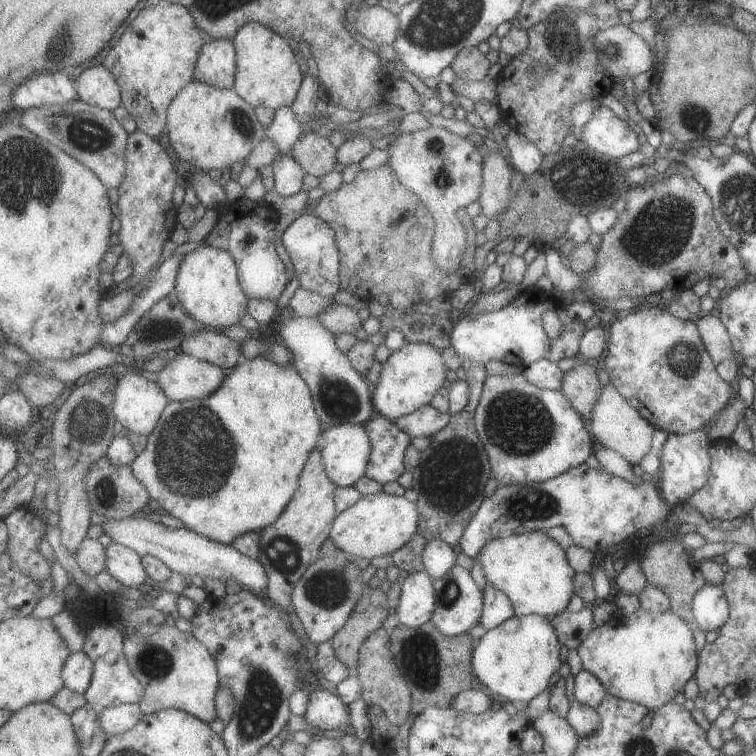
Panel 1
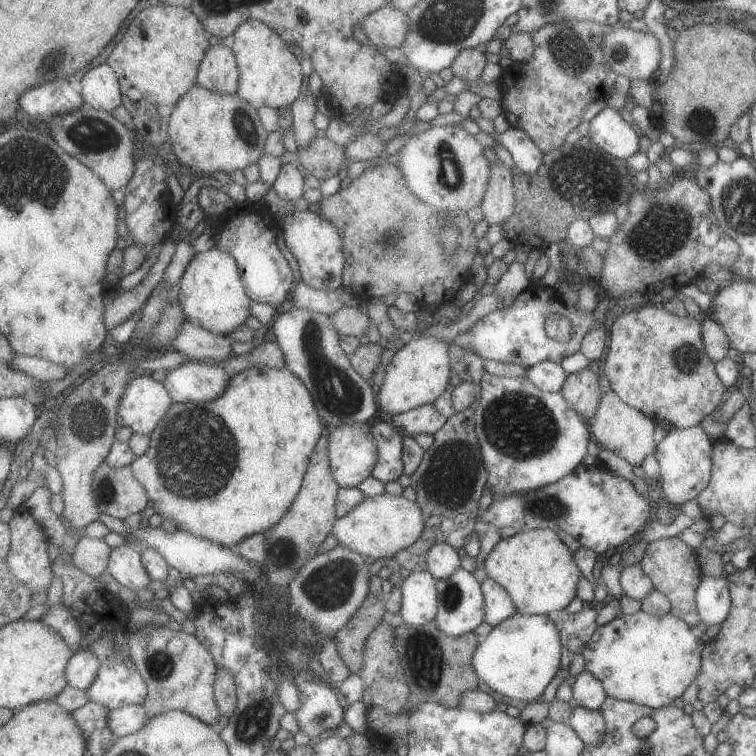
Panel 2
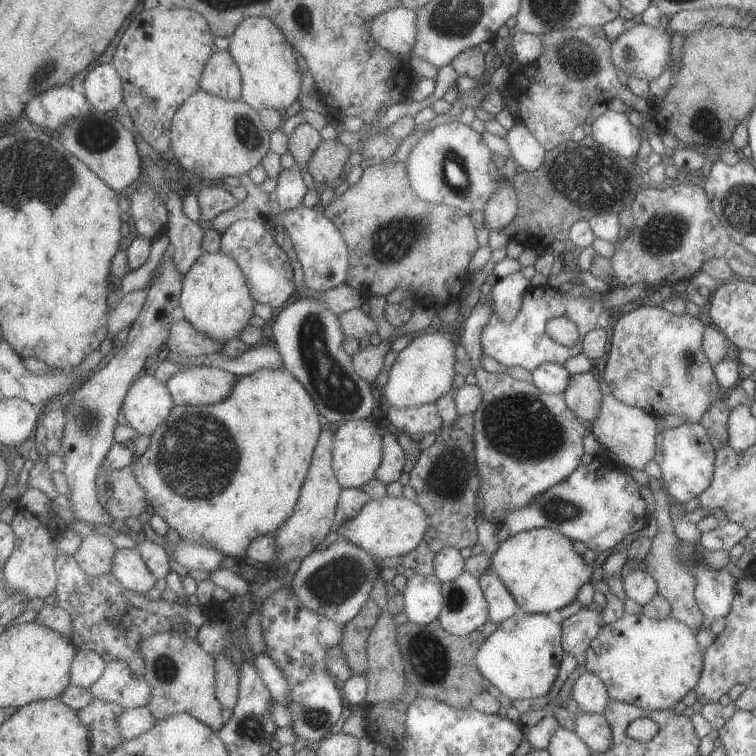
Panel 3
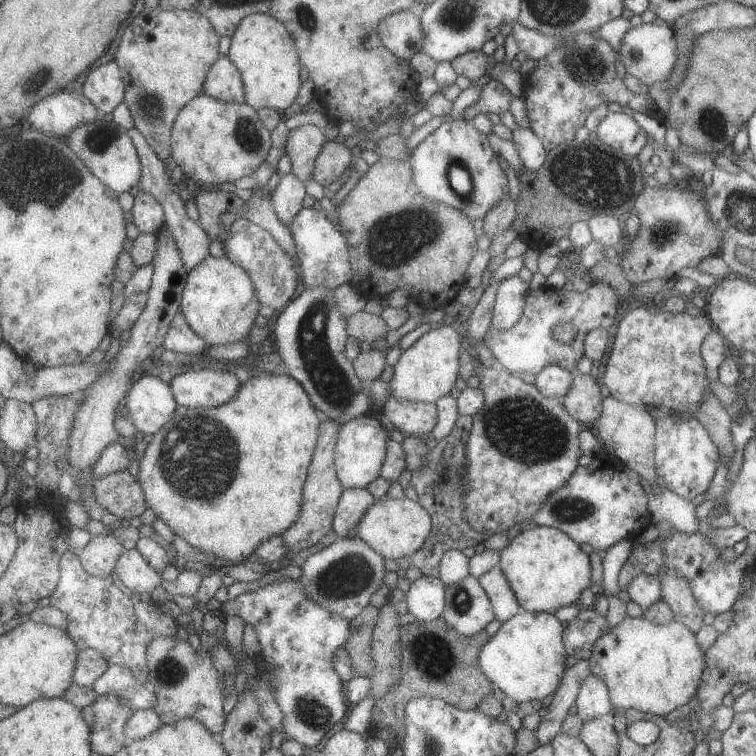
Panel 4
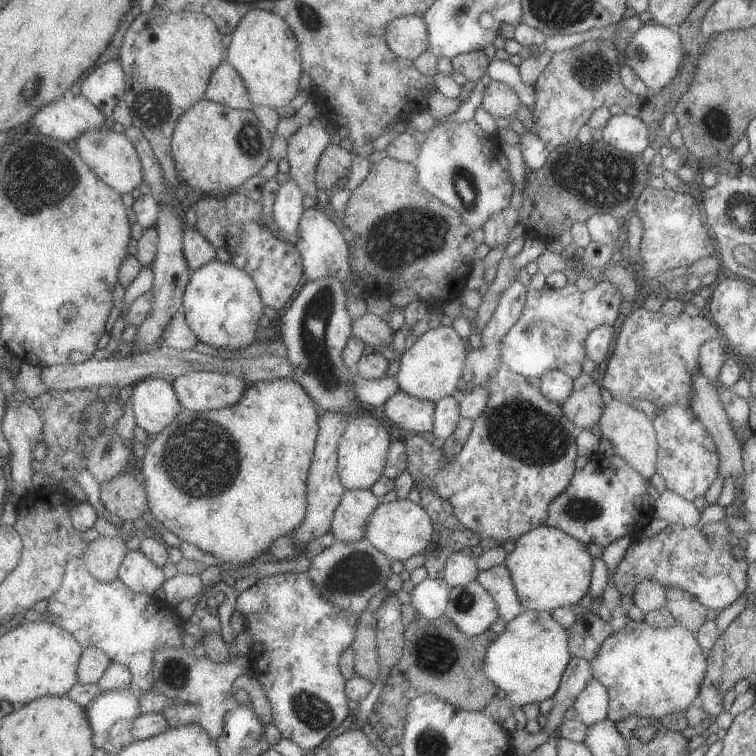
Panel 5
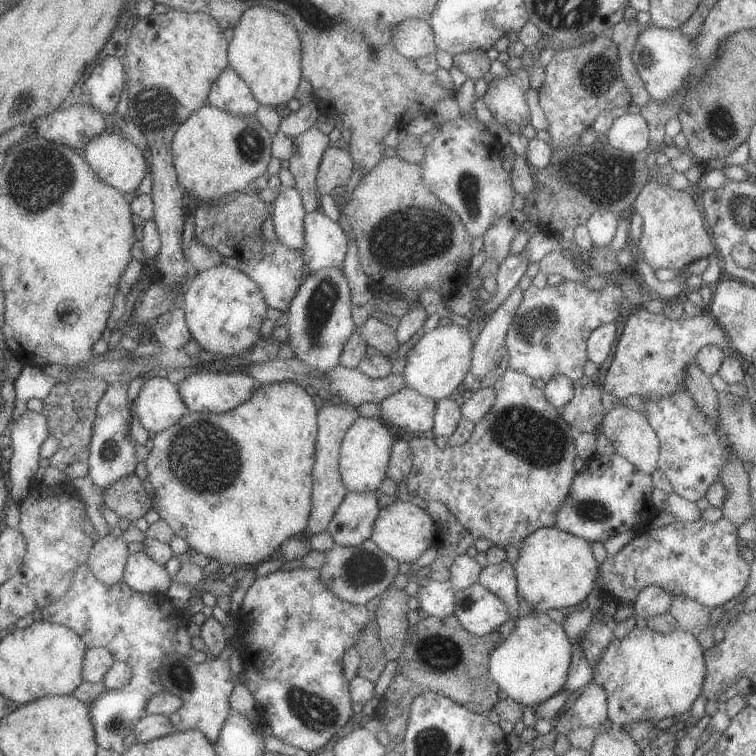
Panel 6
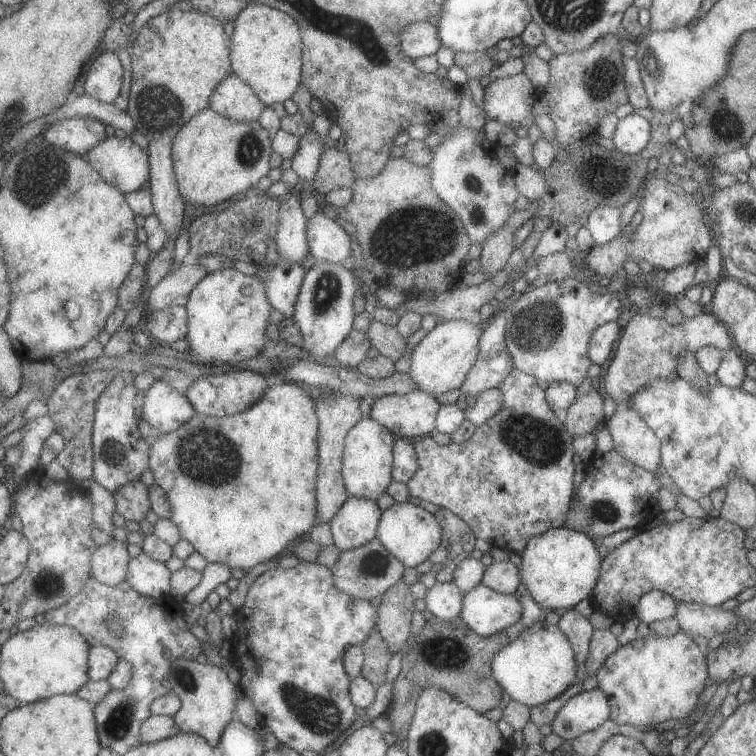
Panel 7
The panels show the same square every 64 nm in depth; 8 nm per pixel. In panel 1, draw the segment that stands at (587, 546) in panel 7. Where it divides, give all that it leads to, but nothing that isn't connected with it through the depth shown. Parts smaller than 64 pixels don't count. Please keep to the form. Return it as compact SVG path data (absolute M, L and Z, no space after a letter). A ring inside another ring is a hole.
M543 531L496 537L483 546L477 560L486 585L509 600L515 616L533 614L551 618L565 611L574 595L572 583L575 572L566 560L565 551Z

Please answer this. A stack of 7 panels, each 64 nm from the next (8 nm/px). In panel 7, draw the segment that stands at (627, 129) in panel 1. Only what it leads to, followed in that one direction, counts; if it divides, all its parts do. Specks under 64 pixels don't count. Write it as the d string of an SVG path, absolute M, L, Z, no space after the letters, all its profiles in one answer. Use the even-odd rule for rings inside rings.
M633 112L618 119L611 137L614 148L624 155L639 152L650 137L648 121L646 115L641 116Z

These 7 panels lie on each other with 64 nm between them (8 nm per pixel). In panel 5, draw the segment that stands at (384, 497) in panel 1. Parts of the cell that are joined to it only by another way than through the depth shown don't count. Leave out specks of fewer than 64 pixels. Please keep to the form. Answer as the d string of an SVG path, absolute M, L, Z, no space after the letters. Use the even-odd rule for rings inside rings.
M395 499L379 505L368 524L366 537L392 561L403 561L424 553L435 531L434 520L425 507L409 499Z

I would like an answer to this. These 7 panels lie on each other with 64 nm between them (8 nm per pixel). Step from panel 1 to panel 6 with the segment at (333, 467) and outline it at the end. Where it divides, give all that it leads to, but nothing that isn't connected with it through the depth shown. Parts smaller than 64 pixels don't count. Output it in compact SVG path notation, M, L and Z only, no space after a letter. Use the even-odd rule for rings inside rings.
M359 417L342 442L342 477L350 491L375 493L386 482L396 436L383 421Z

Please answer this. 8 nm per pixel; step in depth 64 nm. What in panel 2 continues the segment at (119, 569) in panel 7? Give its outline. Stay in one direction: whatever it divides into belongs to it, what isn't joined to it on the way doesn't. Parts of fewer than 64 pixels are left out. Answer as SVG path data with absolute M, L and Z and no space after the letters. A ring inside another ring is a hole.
M84 534L73 549L73 562L89 576L101 576L108 571L111 550L105 540Z

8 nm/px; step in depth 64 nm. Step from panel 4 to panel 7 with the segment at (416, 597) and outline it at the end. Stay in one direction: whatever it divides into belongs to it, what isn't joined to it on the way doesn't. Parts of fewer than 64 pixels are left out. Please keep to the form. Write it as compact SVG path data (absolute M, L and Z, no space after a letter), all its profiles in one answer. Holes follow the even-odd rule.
M455 581L437 582L428 592L425 603L433 616L448 621L462 615L465 597L466 594Z

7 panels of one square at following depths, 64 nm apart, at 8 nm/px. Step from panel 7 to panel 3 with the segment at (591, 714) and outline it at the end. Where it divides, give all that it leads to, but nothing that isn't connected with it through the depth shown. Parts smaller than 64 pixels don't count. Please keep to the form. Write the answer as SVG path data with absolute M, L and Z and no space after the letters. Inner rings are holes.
M589 671L581 673L572 684L570 696L575 700L579 713L603 715L608 703L605 685Z

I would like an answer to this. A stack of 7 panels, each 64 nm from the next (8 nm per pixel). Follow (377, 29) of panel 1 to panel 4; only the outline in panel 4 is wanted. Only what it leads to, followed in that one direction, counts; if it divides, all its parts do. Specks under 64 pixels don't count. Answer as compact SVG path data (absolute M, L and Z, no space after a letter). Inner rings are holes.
M406 10L389 15L380 24L379 32L386 47L390 48L402 60L409 61L417 52L423 51L426 32L424 31L419 11Z

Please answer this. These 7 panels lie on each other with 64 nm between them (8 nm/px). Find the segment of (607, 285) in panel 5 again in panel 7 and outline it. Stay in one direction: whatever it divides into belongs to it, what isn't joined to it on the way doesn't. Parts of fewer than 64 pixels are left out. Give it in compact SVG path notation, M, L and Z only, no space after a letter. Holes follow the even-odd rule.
M567 277L547 282L540 287L529 286L507 305L504 341L515 368L547 384L551 384L551 381L565 381L578 387L588 378L587 368L592 364L588 357L589 339L599 325L619 318L622 298L623 296L616 292L597 290L592 285Z

